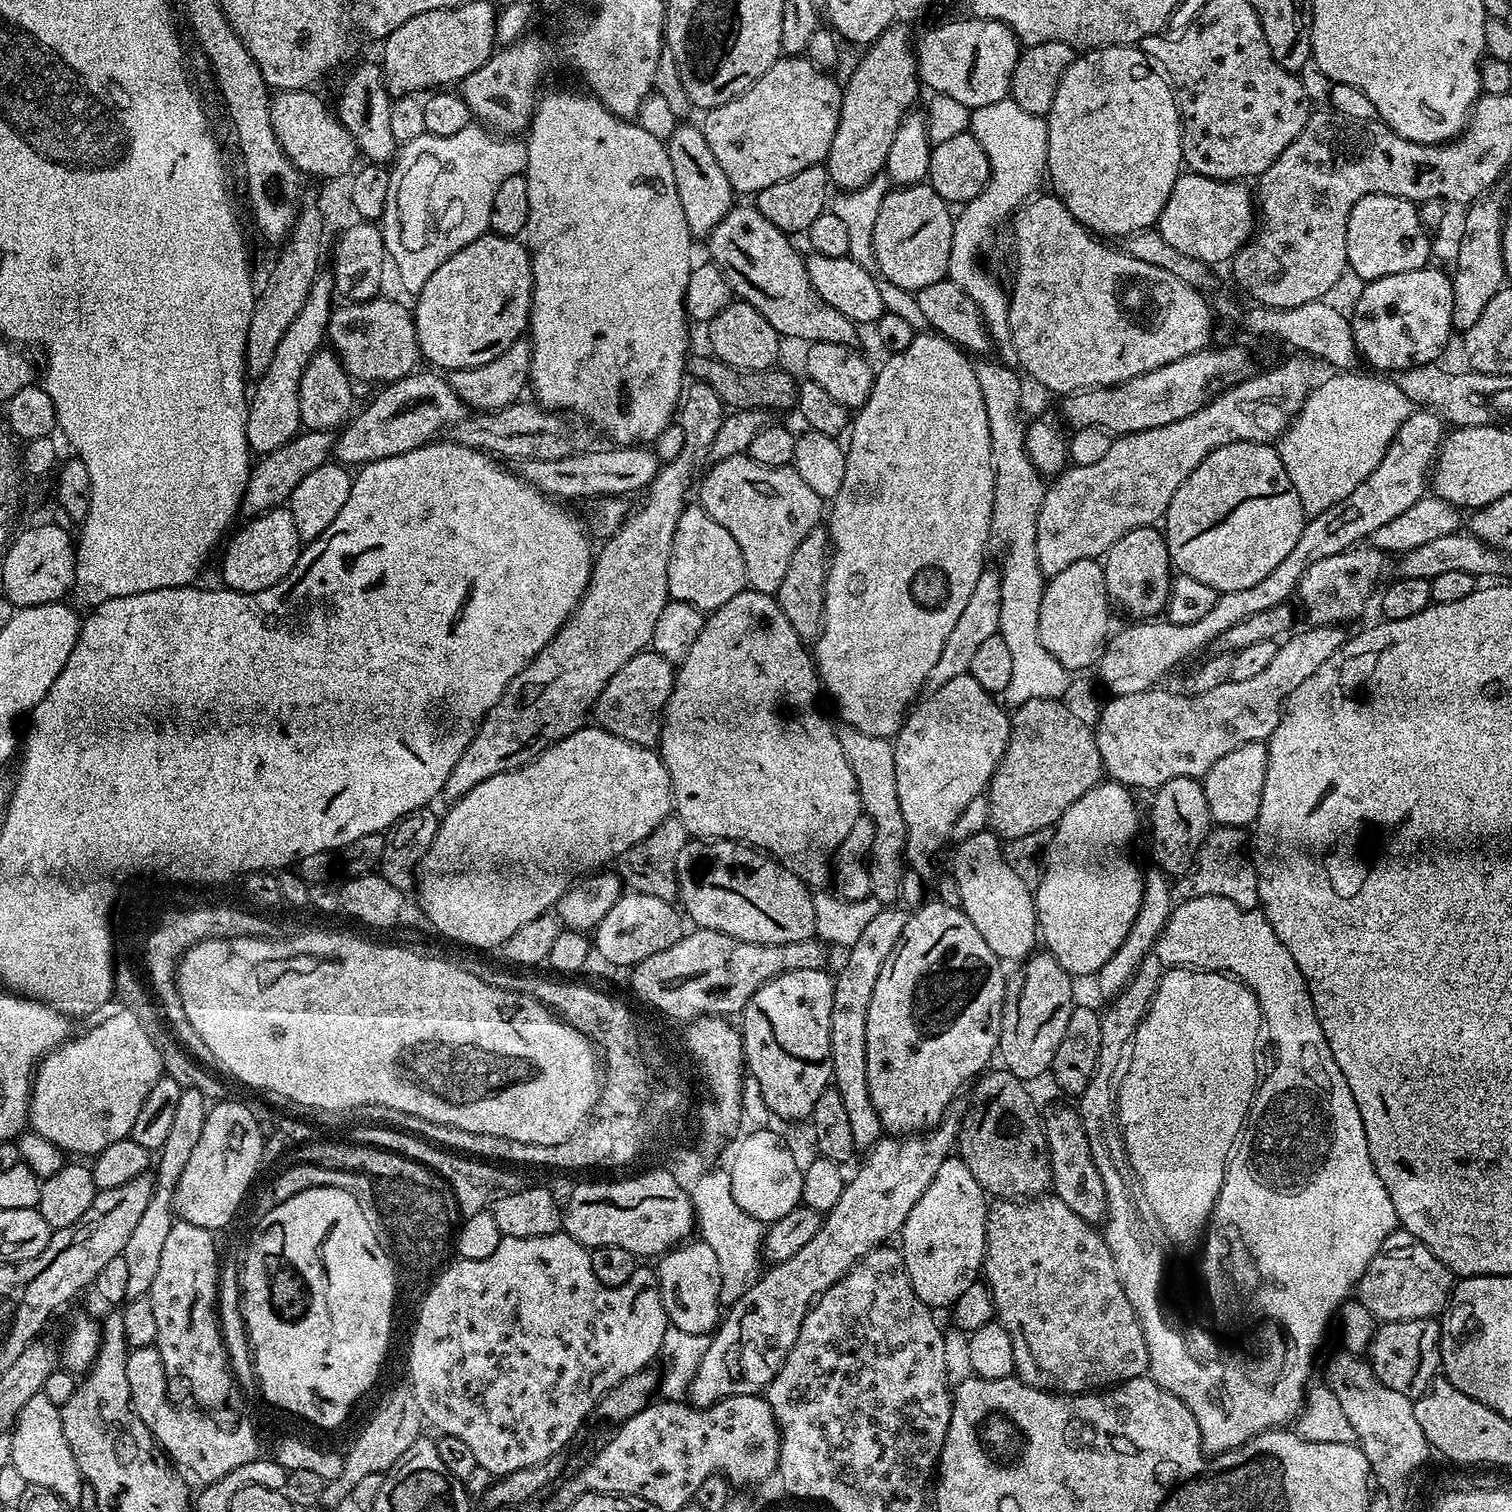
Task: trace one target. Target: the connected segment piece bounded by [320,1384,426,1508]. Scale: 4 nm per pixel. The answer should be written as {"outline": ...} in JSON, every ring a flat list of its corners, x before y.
{"outline":[[404,1384,392,1389,382,1400,372,1418,365,1424,348,1452,343,1455,339,1476,325,1483,320,1504,334,1508,344,1500,351,1499,355,1485,366,1475,385,1473,421,1437,422,1426,426,1421,419,1409,418,1398,415,1397,411,1385]]}

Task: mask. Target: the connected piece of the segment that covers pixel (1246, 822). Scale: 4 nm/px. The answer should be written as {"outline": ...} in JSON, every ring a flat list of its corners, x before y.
{"outline":[[1246,742,1210,766,1208,773,1202,777,1202,783,1213,825,1242,829,1255,825,1258,810,1262,806,1262,786,1266,786,1267,765,1267,743]]}

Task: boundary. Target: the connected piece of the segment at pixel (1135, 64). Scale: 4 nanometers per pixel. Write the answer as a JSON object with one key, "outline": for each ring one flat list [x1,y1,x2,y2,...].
{"outline":[[1109,46,1107,48,1098,48,1095,50,1085,51,1083,54,1077,55,1072,61,1072,65,1066,70,1066,74,1062,78,1062,82,1058,86,1058,94,1054,94,1054,106,1050,106,1047,114,1048,122,1048,166,1046,169,1047,179,1052,179,1051,191,1066,206,1066,210,1070,210,1070,214,1074,214,1074,218,1080,224,1084,225,1089,232,1100,238,1108,238,1104,236,1117,236,1123,238,1129,236,1131,232,1140,232,1143,228,1153,227,1157,223,1159,216,1162,214,1163,207,1166,206,1167,199,1170,198,1170,192,1174,189,1175,180,1182,173,1182,165,1184,164,1184,145,1182,143,1182,125,1180,122,1180,111,1176,105,1176,99,1172,93,1172,85,1168,83,1163,71,1159,67,1154,66,1153,61,1145,56,1136,46]]}

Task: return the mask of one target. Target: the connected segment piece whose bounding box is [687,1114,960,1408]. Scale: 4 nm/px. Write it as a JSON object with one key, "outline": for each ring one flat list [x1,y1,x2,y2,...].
{"outline":[[945,1115,944,1119,934,1128,919,1134,908,1134,901,1138,896,1134,885,1135,880,1141,868,1149,860,1169,845,1183,842,1198,824,1216,822,1226,798,1254,790,1254,790,1258,771,1265,768,1273,765,1271,746,1291,738,1302,734,1302,723,1313,718,1327,711,1333,712,1341,706,1359,706,1366,702,1367,699,1375,694,1377,688,1388,687,1399,695,1407,708,1408,731,1396,758,1396,767,1389,768,1383,782,1370,782,1362,786,1362,786,1354,794,1346,798,1338,798,1330,802,1330,802,1322,812,1305,820,1296,834,1286,852,1269,866,1254,876,1248,887,1245,888,1240,897,1235,904,1227,910,1210,914,1210,914,1202,922,1198,926,1186,938,1174,938,1166,946,1162,953,1155,960,1135,960,1120]]}

